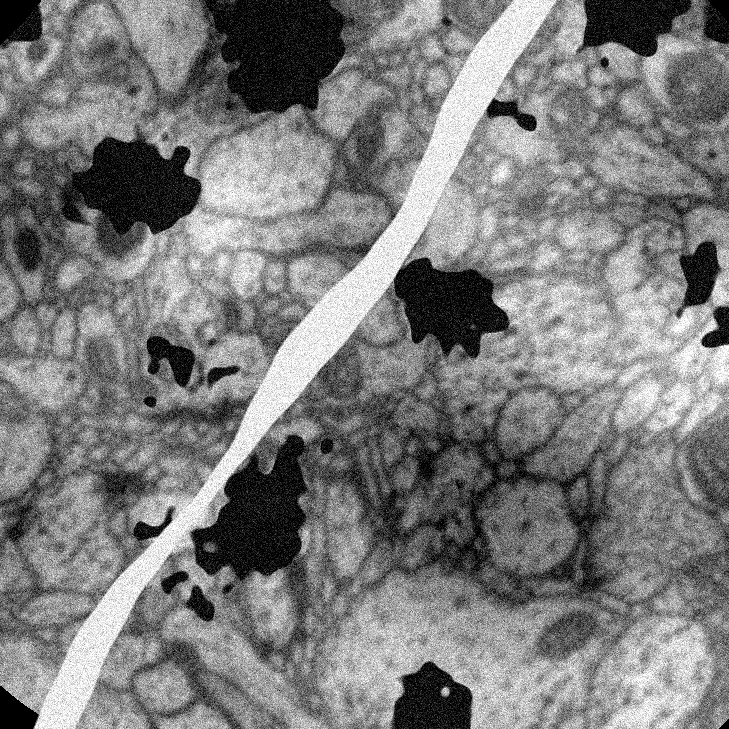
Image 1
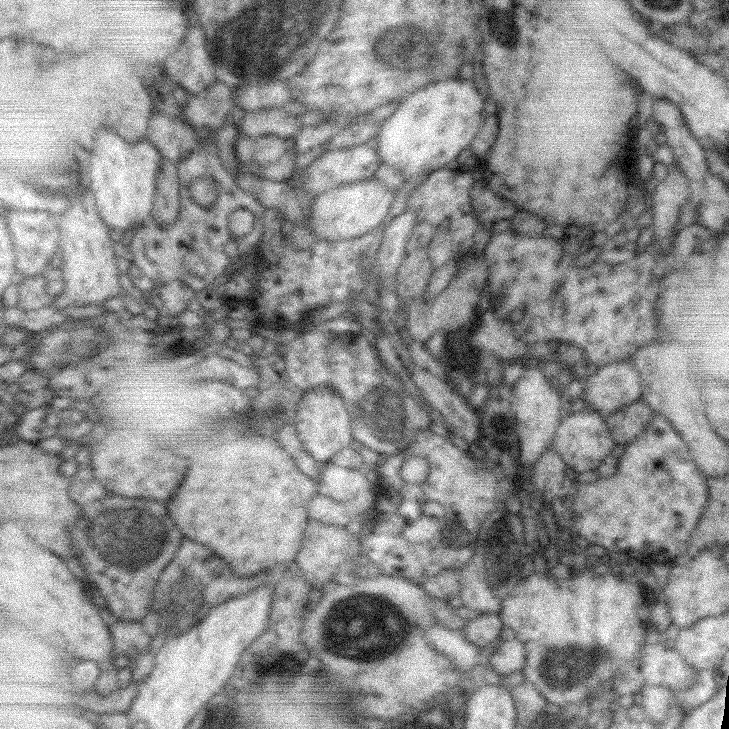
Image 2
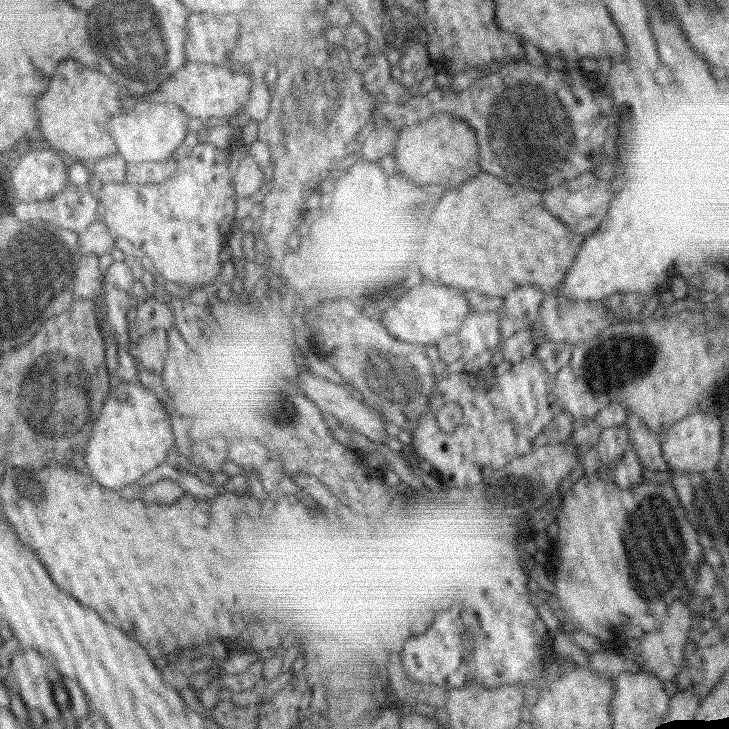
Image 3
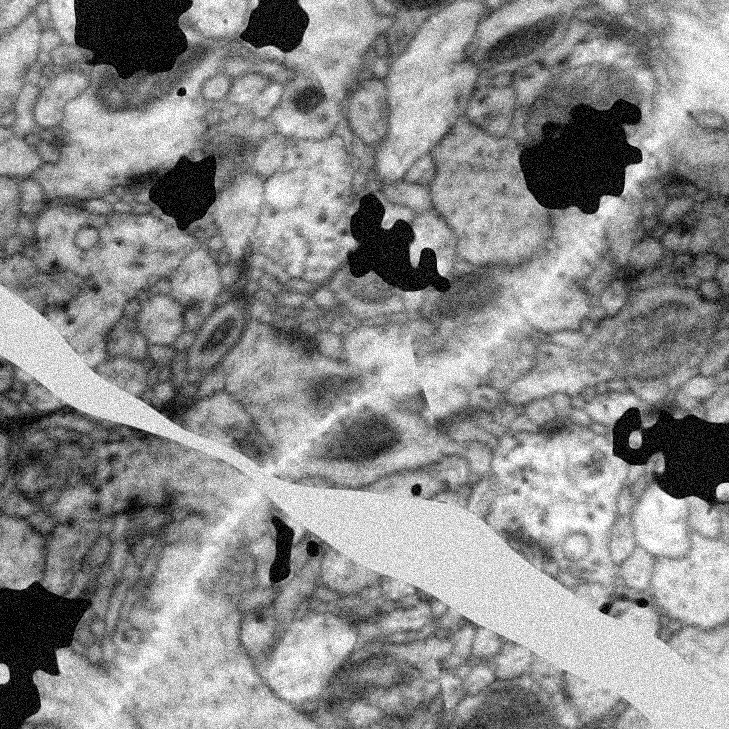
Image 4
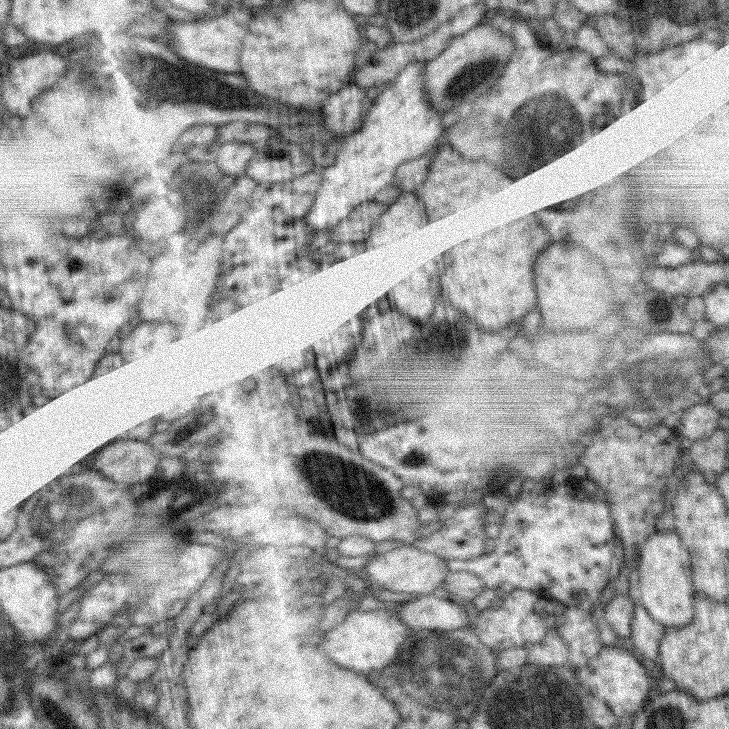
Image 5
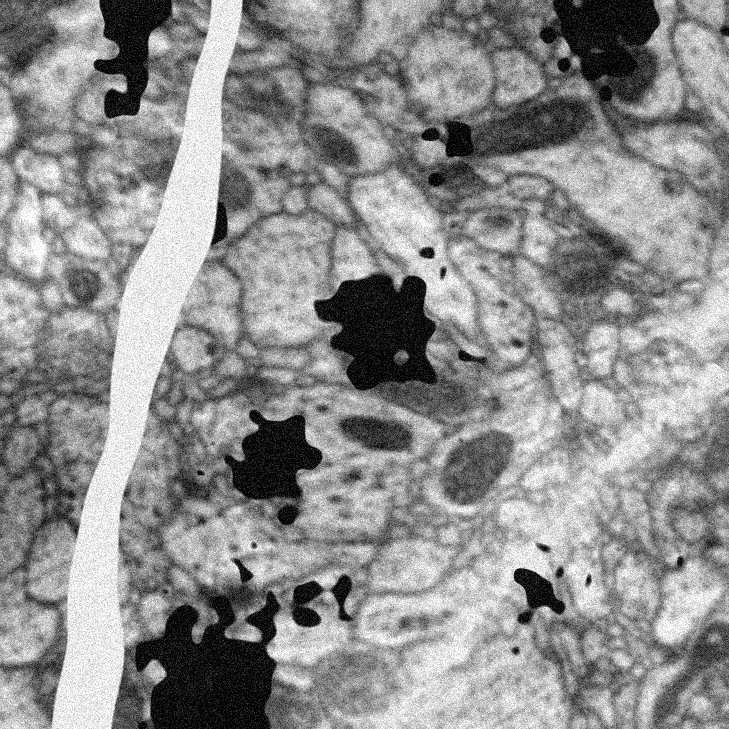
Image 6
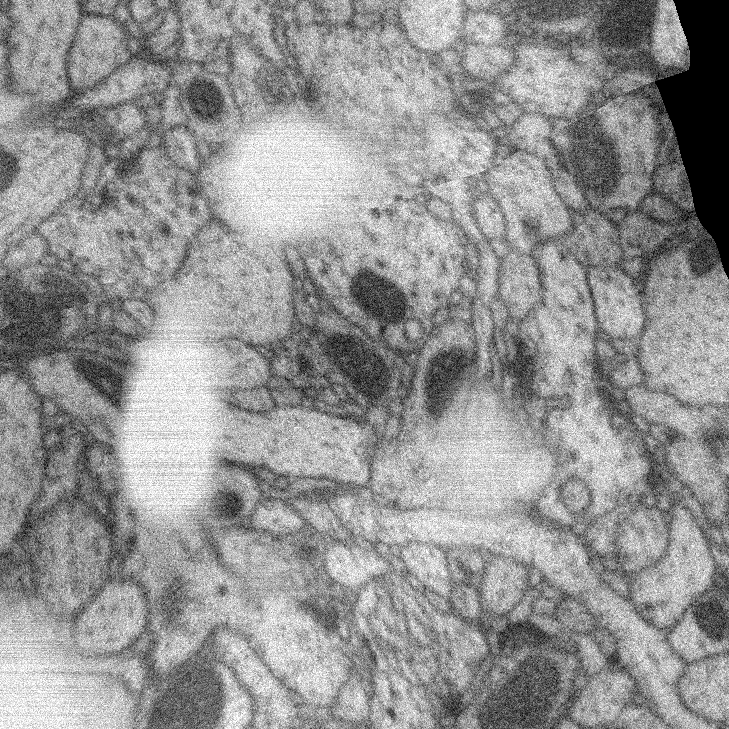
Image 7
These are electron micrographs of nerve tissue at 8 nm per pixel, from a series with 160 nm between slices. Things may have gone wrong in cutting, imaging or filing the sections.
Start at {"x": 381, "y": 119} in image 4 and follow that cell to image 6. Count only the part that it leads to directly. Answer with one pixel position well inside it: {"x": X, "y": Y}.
{"x": 430, "y": 151}

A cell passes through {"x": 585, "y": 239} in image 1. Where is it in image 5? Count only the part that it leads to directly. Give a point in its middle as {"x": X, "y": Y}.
{"x": 633, "y": 467}

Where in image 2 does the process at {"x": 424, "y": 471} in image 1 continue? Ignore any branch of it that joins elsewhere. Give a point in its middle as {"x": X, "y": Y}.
{"x": 442, "y": 196}

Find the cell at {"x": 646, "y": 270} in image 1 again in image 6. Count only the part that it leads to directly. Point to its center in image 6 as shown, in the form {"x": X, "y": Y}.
{"x": 223, "y": 546}

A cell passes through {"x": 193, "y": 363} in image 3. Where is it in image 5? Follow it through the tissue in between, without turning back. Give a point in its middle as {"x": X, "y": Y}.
{"x": 410, "y": 571}

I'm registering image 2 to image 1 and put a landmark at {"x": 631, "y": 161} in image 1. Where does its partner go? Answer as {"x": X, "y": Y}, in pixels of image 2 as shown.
{"x": 85, "y": 299}

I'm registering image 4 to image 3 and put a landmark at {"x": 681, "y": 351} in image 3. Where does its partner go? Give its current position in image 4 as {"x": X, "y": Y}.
{"x": 318, "y": 39}

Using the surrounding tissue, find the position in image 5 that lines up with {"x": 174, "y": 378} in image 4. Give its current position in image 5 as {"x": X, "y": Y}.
{"x": 178, "y": 443}

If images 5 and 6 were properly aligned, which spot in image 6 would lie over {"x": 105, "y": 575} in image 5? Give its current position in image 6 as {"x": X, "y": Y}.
{"x": 639, "y": 558}

